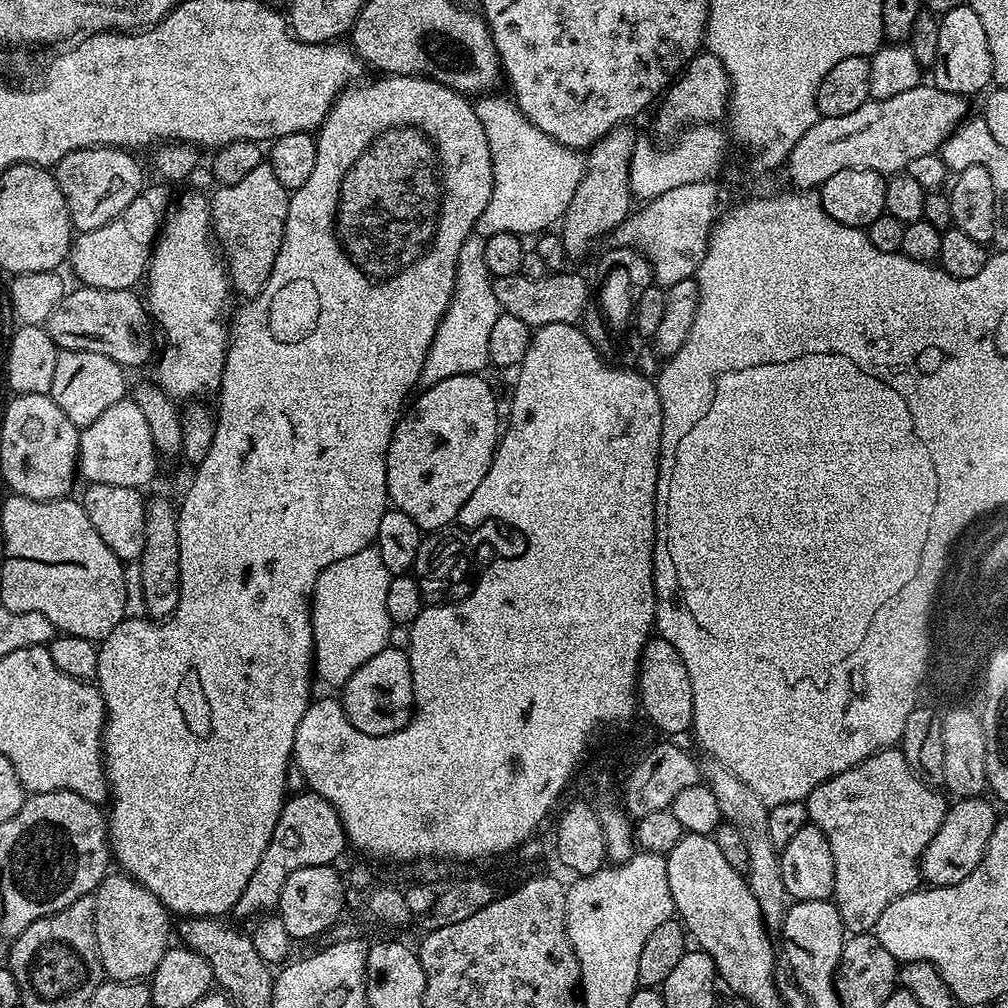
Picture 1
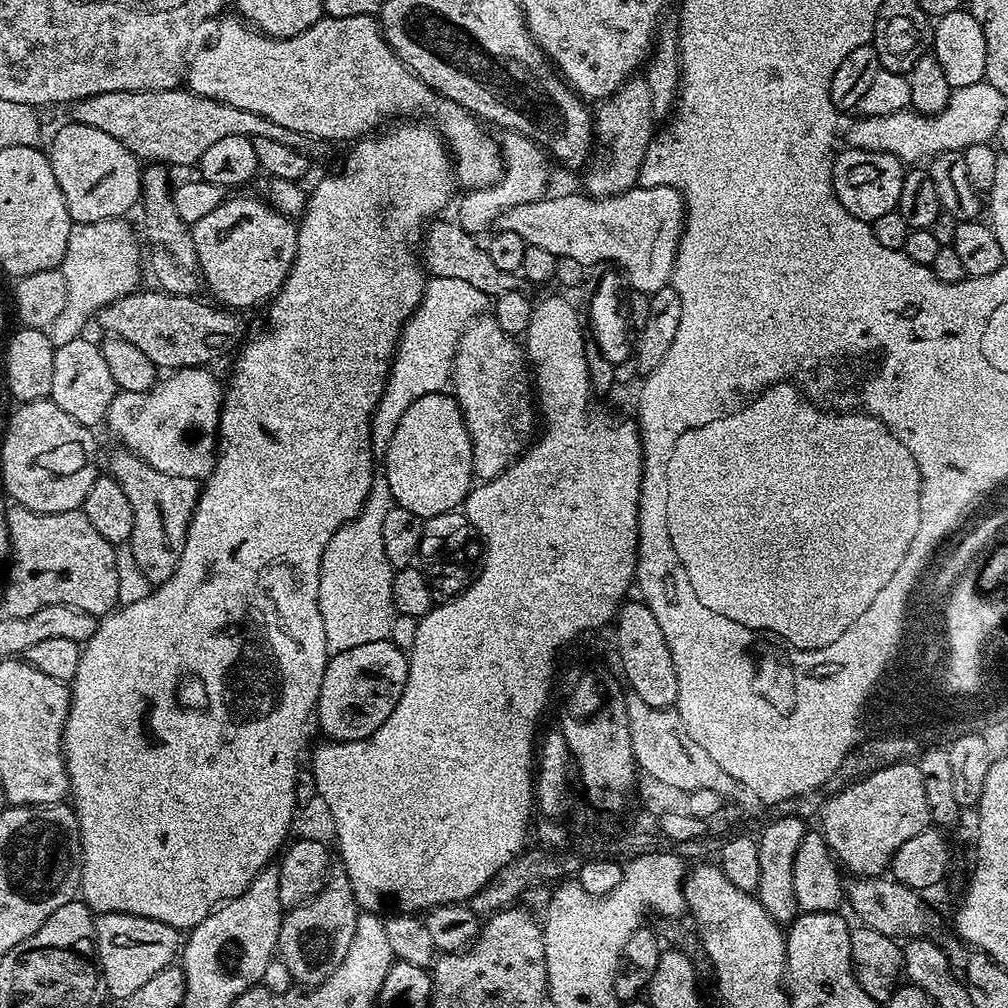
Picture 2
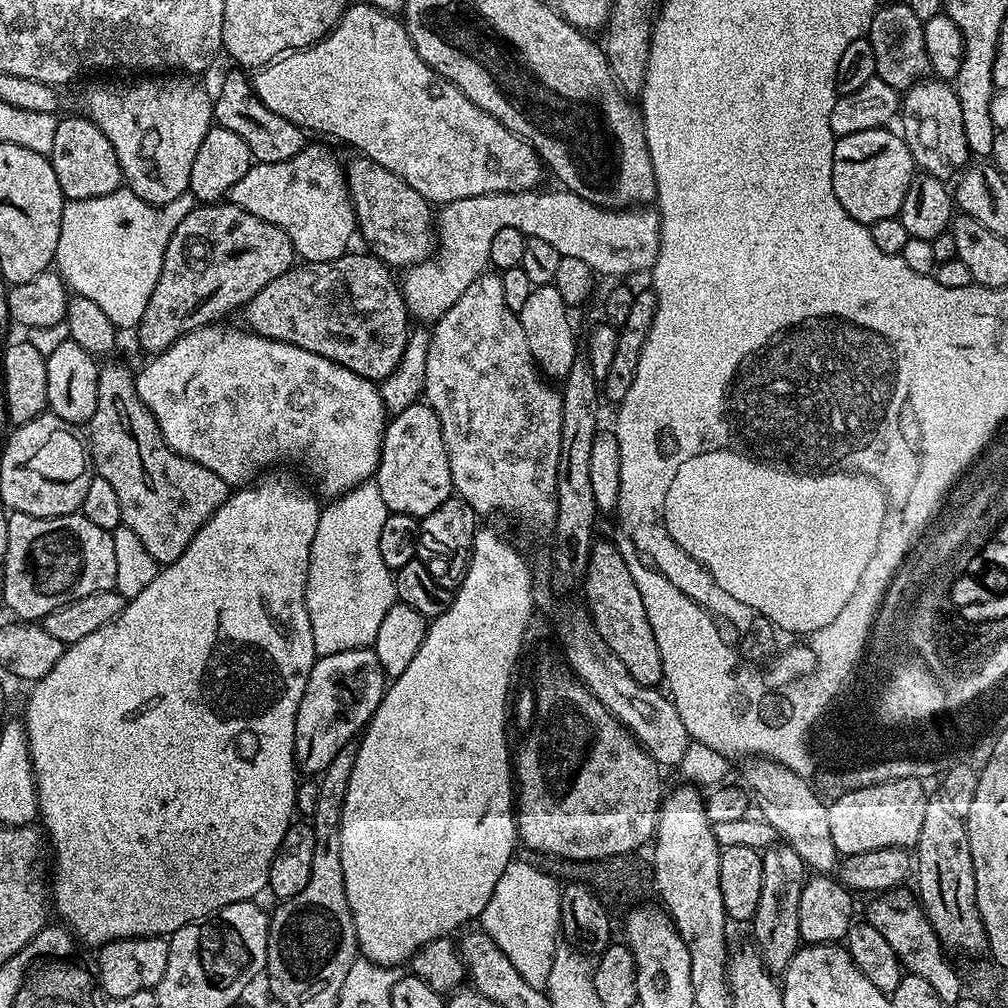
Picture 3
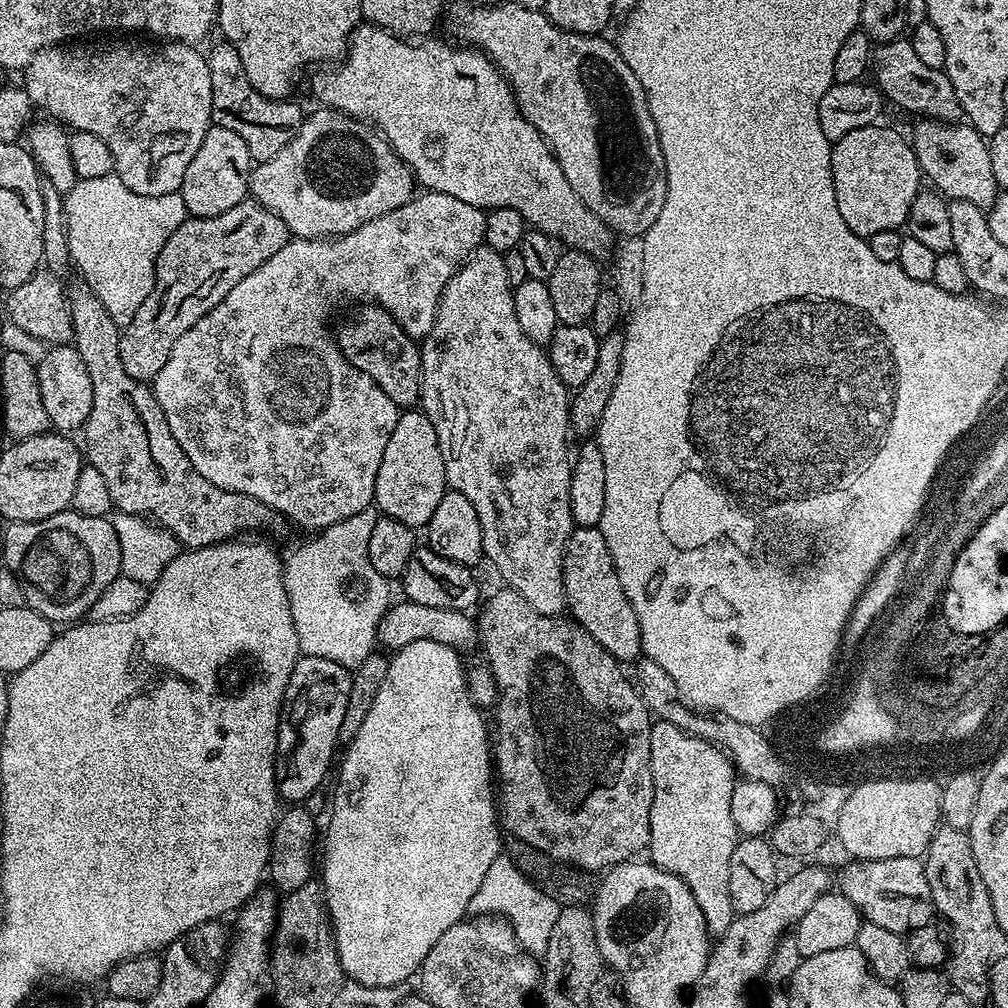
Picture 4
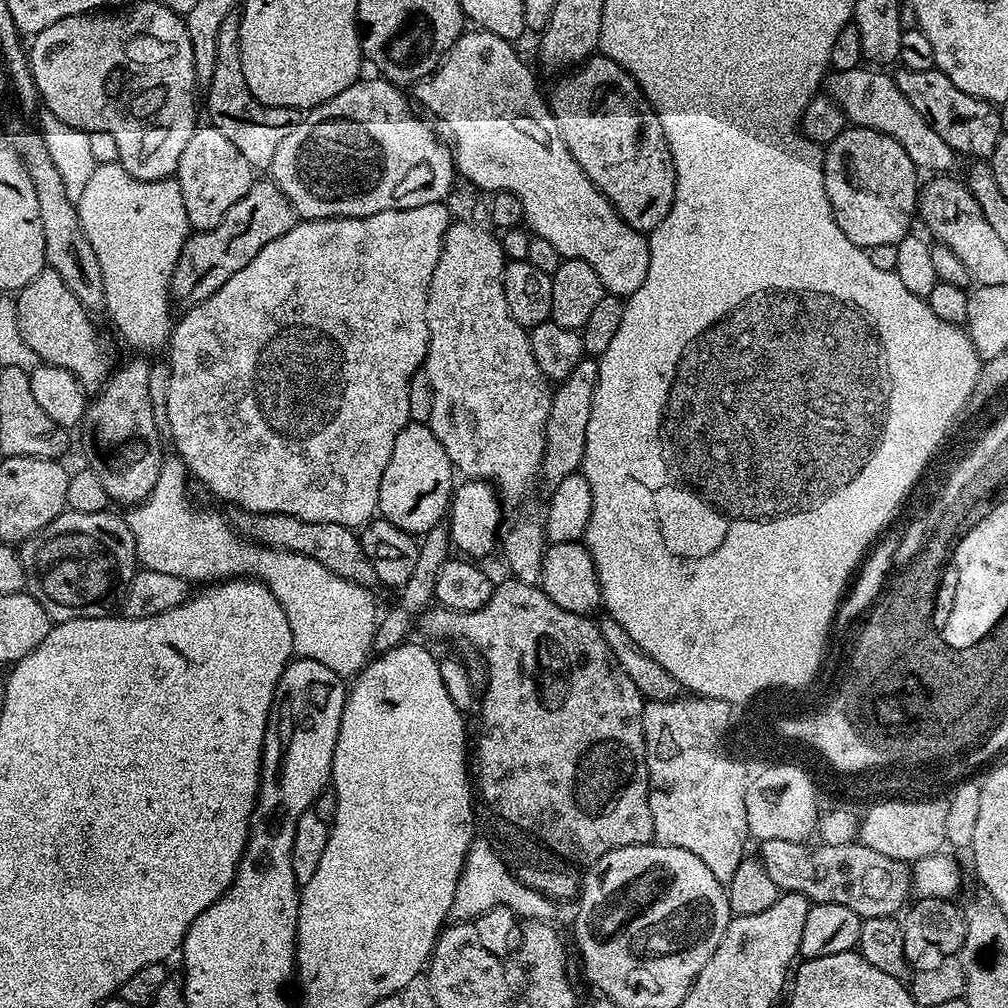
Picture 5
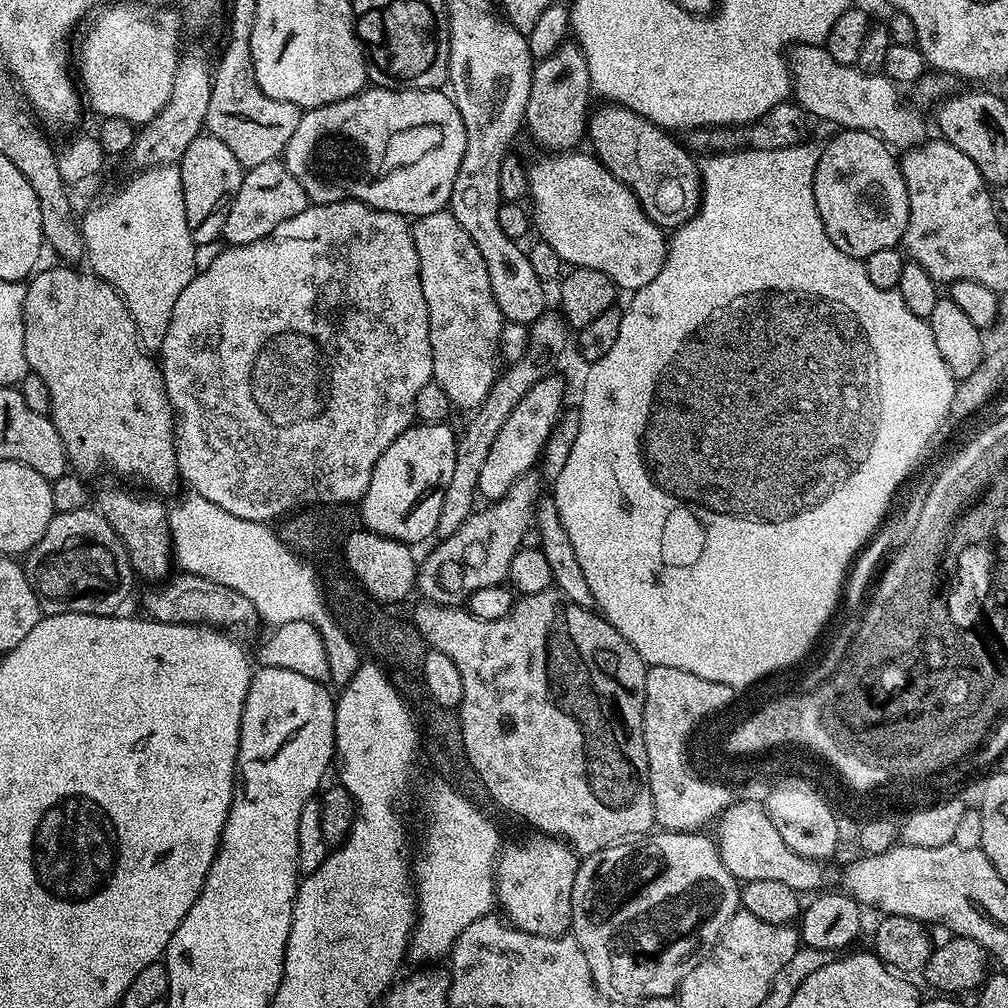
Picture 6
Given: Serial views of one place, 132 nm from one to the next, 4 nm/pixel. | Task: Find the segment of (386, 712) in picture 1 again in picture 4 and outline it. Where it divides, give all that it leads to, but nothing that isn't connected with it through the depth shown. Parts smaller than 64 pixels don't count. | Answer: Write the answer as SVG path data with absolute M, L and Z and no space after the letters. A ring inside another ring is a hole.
M301 655L290 674L290 682L284 695L284 709L280 712L278 726L278 746L276 747L276 791L281 801L303 802L312 791L319 789L328 776L332 755L338 752L338 730L346 714L346 702L350 702L352 672L338 662L326 658Z

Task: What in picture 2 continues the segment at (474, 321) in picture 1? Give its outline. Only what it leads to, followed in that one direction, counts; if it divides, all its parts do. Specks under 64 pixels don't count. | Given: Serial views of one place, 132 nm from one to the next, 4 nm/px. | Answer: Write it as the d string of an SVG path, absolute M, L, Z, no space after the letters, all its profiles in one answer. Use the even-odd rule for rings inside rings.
M435 276L425 283L420 305L400 333L388 380L372 416L371 446L375 457L382 458L388 452L399 419L418 398L443 391L449 385L461 334L477 316L487 311L487 304L489 307L489 297L462 278Z

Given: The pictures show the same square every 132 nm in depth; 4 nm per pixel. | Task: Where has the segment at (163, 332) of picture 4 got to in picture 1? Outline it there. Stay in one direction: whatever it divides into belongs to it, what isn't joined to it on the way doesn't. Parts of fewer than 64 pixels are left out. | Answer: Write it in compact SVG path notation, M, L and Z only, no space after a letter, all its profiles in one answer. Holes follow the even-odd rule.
M262 162L242 178L242 182L225 184L217 187L216 193L211 193L210 207L212 210L212 231L214 239L222 253L222 259L226 265L229 280L233 289L240 292L244 298L259 296L260 291L266 286L270 274L274 270L274 262L278 258L278 250L282 246L282 238L286 230L286 214L288 213L289 189L278 182L274 175L271 163Z

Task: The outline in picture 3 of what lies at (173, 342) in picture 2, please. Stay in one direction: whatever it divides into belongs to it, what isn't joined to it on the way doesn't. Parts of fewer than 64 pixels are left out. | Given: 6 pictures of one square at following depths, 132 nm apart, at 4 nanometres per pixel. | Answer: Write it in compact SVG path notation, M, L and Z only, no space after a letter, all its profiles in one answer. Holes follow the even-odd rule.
M345 254L330 262L304 262L283 272L274 282L262 286L258 294L246 305L251 331L259 336L269 336L272 340L290 342L302 346L319 356L330 358L346 370L354 370L362 378L381 382L395 373L402 362L407 348L410 327L410 313L399 283L391 280L390 269L380 259L371 254L352 256Z

